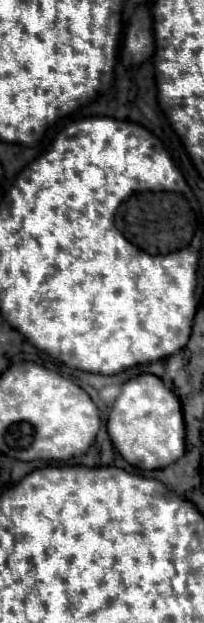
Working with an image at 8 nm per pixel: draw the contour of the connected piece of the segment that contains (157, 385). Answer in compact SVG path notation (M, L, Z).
M141 374L123 384L121 394L111 408L107 430L115 450L131 466L141 470L167 468L185 452L185 426L179 398L153 374Z

